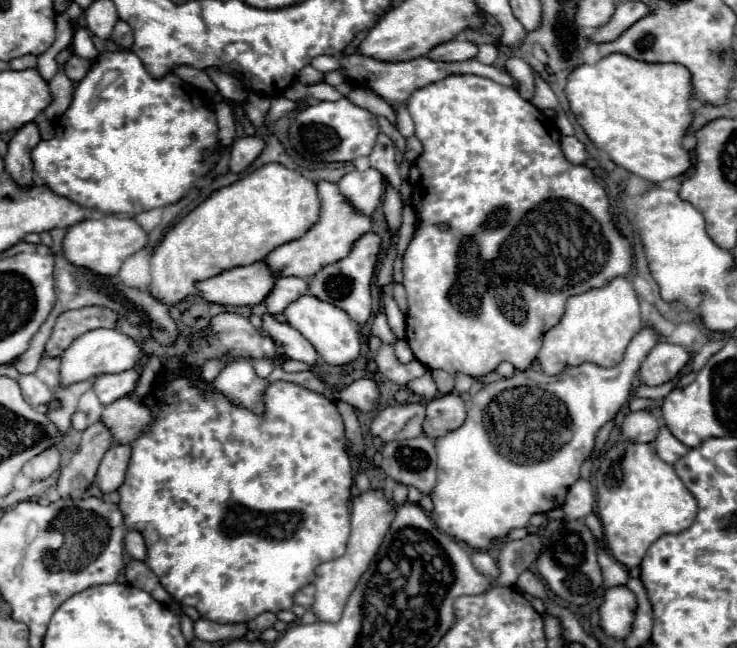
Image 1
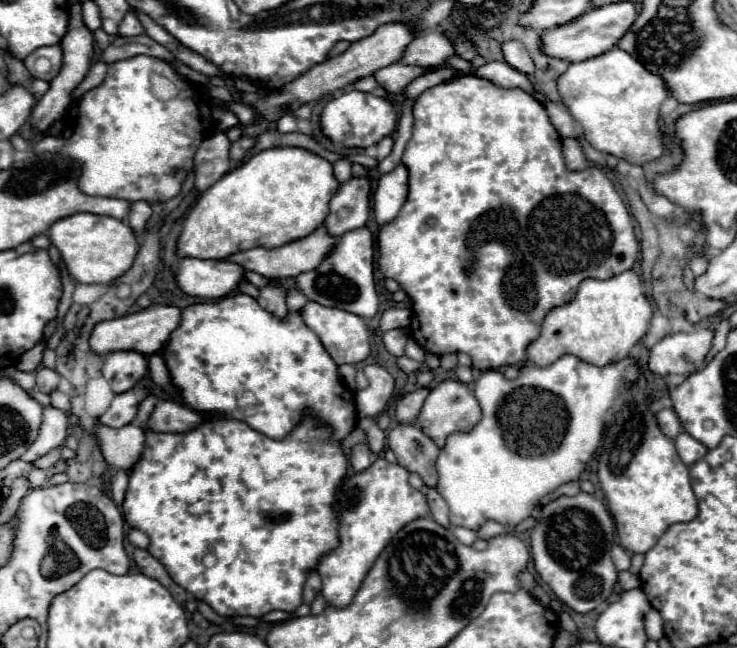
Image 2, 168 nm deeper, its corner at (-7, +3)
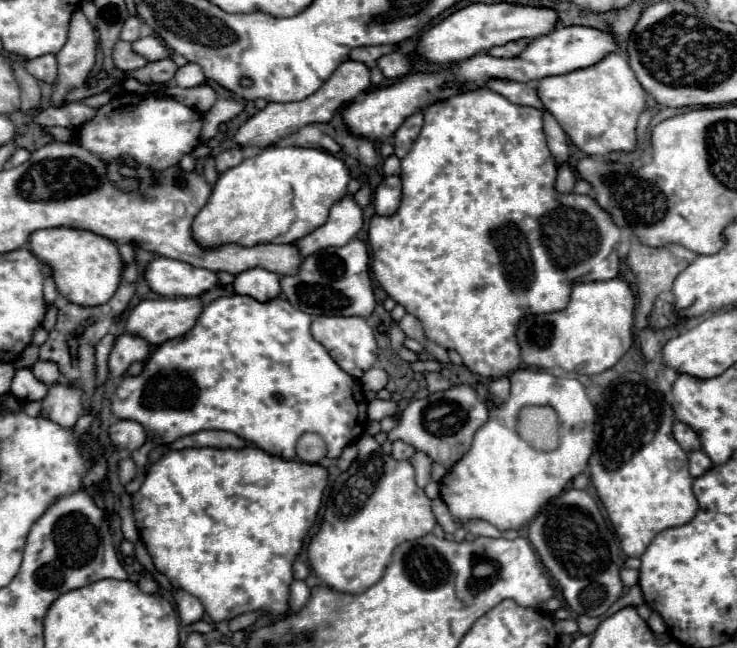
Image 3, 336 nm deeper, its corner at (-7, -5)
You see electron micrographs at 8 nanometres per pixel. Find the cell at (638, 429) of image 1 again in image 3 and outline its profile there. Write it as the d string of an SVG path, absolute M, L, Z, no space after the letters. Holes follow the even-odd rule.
M677 421L677 423L673 425L673 437L675 437L675 441L681 445L681 449L687 451L687 453L701 449L699 435L697 435L689 425L685 425L685 423L681 423L681 421Z

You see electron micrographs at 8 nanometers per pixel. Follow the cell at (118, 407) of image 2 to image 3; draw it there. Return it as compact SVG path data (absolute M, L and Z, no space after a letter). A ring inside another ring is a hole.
M229 295L229 297L219 297L215 299L211 305L205 307L205 311L201 313L197 325L189 331L189 335L183 335L179 339L171 339L171 341L165 341L163 345L159 345L151 355L149 359L145 361L145 367L139 375L135 377L125 377L123 383L115 389L113 397L111 397L111 411L117 419L131 419L131 421L139 421L147 433L153 437L155 443L173 443L175 439L179 437L185 437L185 435L191 435L191 433L197 433L197 431L203 431L203 429L219 429L219 431L231 431L239 437L243 437L245 441L253 443L255 447L263 449L265 453L269 455L275 455L275 457L283 457L283 459L295 459L295 443L297 439L311 431L311 433L319 433L325 443L327 443L327 457L339 457L339 453L343 451L343 447L355 443L359 439L359 435L365 433L365 427L367 427L367 397L365 397L365 391L361 387L361 425L359 425L359 381L351 375L347 375L333 359L331 355L327 353L327 349L323 345L319 345L313 337L311 337L311 331L309 331L309 325L311 325L311 315L303 313L301 309L295 309L287 299L283 297L275 297L275 299L269 299L269 301L257 301L249 295Z

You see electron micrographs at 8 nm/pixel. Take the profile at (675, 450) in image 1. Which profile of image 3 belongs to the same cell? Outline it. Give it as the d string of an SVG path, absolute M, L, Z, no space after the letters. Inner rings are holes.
M695 451L695 453L689 453L689 471L693 477L701 477L703 473L707 473L709 469L713 467L711 459L707 457L705 451Z

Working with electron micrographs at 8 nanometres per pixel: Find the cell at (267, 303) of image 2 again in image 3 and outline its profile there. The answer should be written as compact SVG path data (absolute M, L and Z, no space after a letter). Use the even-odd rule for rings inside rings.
M251 267L235 275L233 289L239 295L251 295L257 301L267 301L267 297L279 295L279 275L261 267Z

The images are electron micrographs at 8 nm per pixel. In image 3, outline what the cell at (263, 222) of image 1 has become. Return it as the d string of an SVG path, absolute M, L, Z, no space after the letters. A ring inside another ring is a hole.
M269 147L257 157L245 159L237 167L227 169L219 175L209 203L199 211L193 221L193 237L203 247L217 247L223 243L239 245L261 245L261 243L291 243L299 237L305 237L323 221L327 221L329 209L333 203L341 201L347 195L347 183L351 173L347 165L323 151L313 147Z

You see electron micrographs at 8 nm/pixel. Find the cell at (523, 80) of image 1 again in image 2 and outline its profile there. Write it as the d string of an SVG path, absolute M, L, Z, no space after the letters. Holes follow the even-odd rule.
M519 41L503 43L503 57L513 69L517 69L517 71L521 71L525 75L533 75L535 73L535 65L533 65L527 49Z

